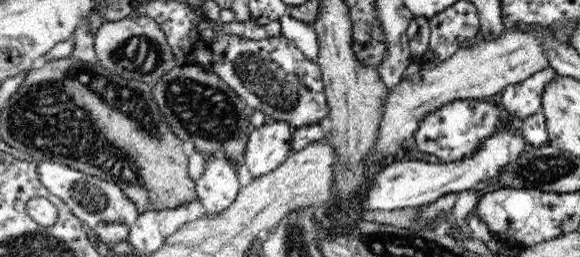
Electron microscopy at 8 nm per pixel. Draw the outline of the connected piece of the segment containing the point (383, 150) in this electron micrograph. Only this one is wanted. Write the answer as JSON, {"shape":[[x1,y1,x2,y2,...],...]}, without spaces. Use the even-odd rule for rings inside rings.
{"shape":[[508,31,498,39,482,40,471,47,462,47,436,68,422,68,418,74,404,78,403,82,388,94,383,114,379,140,375,144,370,161,382,162,386,156,403,155,403,142,413,138,418,131,420,118,438,111,442,106,457,99,488,100,497,98,503,90,549,68,544,58,542,41,534,31]]}

